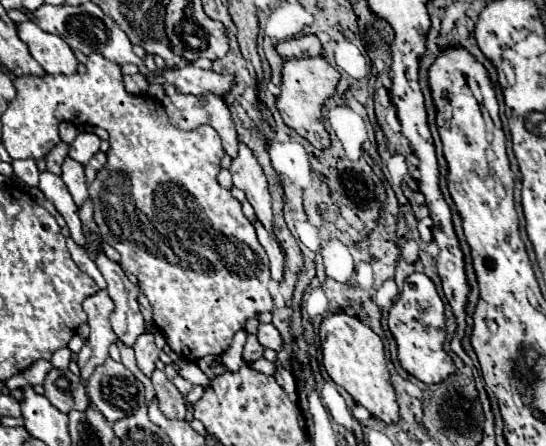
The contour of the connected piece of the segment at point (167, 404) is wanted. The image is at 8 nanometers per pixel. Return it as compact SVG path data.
M154 370L152 384L156 390L156 400L158 400L160 412L170 420L184 420L184 416L186 416L184 396L178 392L174 382L170 382L162 370Z

